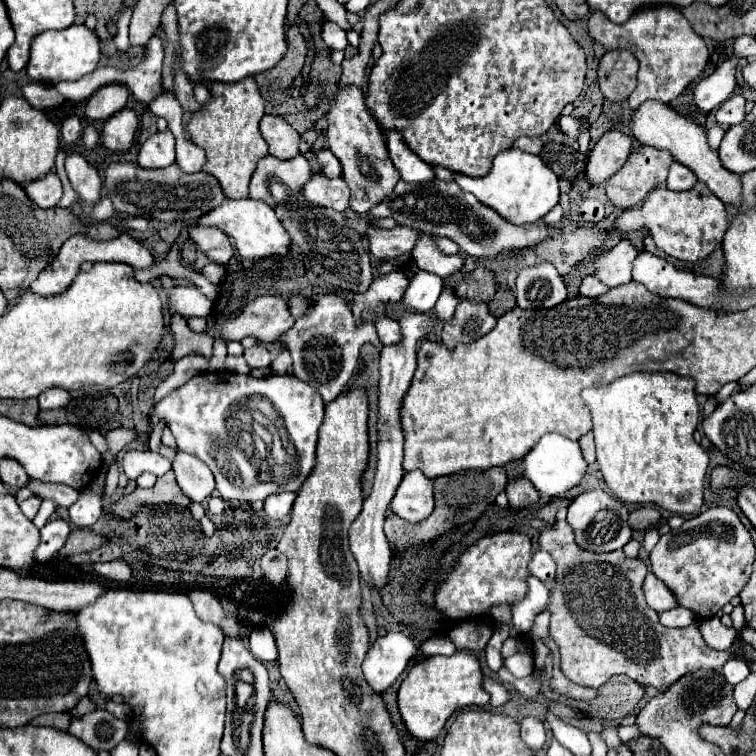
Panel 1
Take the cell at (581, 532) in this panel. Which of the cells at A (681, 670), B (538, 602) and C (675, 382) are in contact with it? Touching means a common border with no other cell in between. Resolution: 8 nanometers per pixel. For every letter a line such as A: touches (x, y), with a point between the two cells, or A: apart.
A: touches (583, 547)
B: apart
C: touches (617, 497)

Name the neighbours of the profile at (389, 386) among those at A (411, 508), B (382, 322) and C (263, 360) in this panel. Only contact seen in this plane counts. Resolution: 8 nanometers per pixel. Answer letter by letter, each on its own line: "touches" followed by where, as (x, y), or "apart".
A: touches (395, 491)
B: touches (402, 336)
C: apart

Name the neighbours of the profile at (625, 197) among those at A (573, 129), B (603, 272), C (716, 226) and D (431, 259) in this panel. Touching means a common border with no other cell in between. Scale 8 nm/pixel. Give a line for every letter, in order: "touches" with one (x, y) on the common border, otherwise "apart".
A: apart
B: apart
C: touches (644, 198)
D: apart

